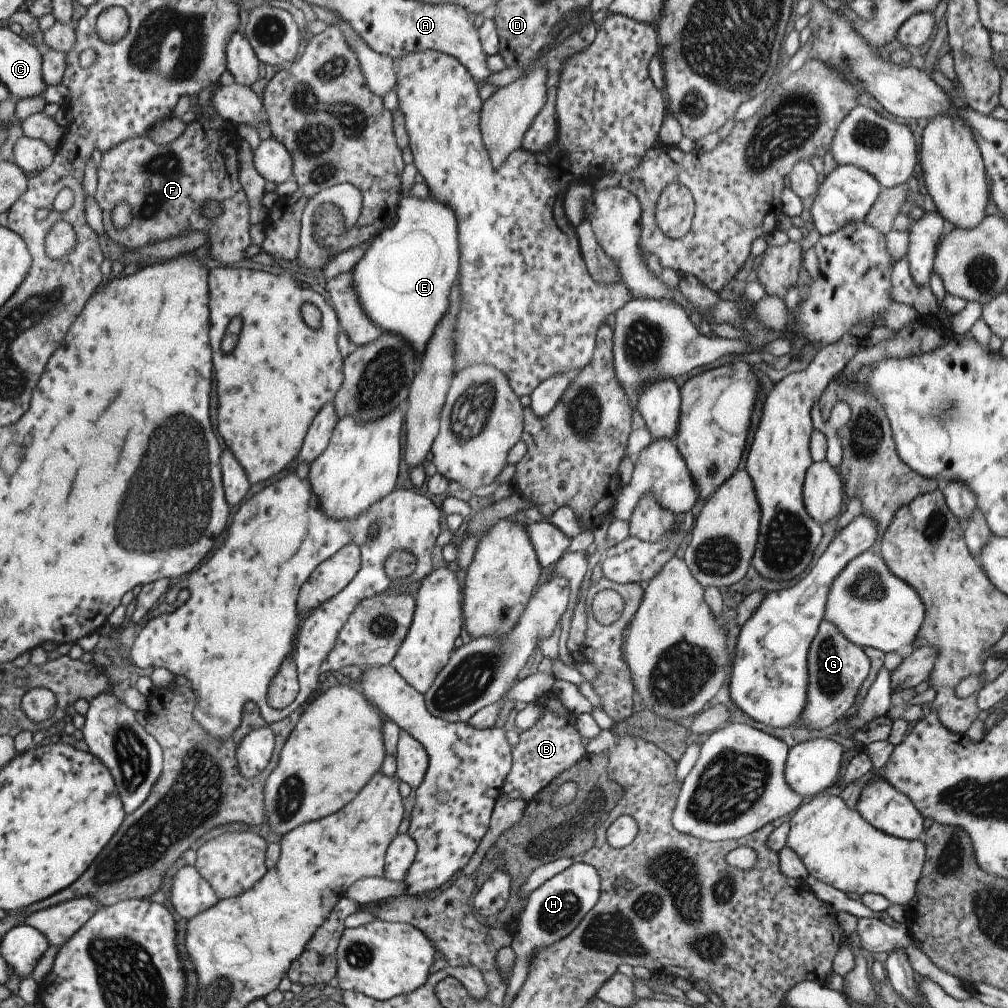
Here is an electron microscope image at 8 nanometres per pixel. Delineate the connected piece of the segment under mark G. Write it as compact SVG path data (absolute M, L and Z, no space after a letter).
M821 620L808 648L806 703L796 725L822 729L837 721L847 708L853 704L857 689L865 680L869 669L870 660L864 650L860 646L849 642L831 623Z

